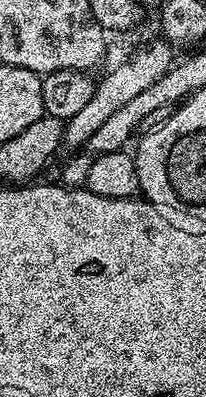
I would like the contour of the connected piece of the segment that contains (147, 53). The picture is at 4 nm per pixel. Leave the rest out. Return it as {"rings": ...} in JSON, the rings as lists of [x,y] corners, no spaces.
{"rings":[[[166,41],[158,42],[145,44],[143,51],[137,52],[132,59],[117,64],[103,80],[101,78],[98,80],[93,97],[89,97],[88,103],[73,118],[66,120],[63,141],[68,148],[70,146],[75,147],[71,149],[86,148],[89,137],[93,137],[93,133],[97,133],[97,129],[101,129],[103,122],[109,121],[109,117],[113,117],[113,113],[117,113],[121,105],[133,101],[137,93],[142,93],[144,89],[149,89],[149,85],[165,77],[165,73],[173,65],[173,58],[171,59],[173,48]]]}

